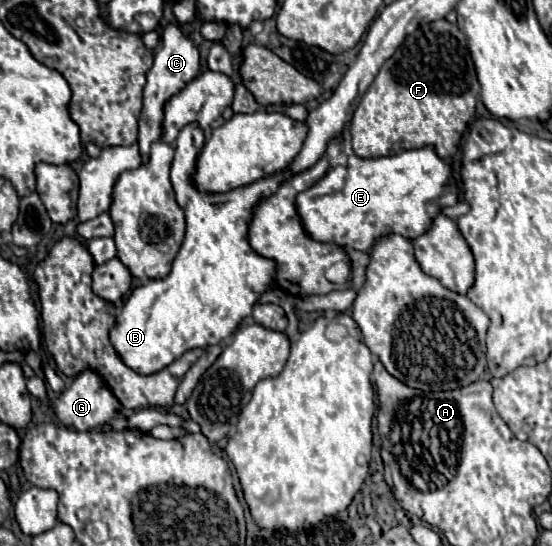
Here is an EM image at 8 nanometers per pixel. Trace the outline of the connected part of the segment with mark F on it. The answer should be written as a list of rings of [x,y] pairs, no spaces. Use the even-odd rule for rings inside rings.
[[[446,20],[424,24],[382,64],[362,96],[350,126],[354,154],[358,158],[380,158],[432,146],[446,160],[459,148],[460,138],[474,116],[478,92],[474,62],[458,26]]]

